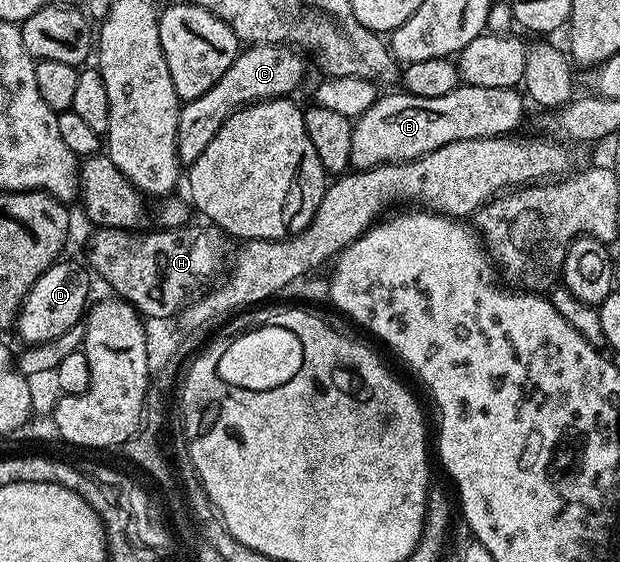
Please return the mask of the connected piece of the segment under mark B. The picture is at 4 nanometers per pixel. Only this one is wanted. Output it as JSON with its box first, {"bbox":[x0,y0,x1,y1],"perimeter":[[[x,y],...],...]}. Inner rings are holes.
{"bbox":[351,85,525,171],"perimeter":[[[460,85],[445,97],[417,97],[406,93],[380,94],[365,113],[353,123],[351,167],[369,171],[386,163],[403,163],[407,159],[425,157],[441,145],[470,139],[498,139],[510,136],[523,119],[525,99],[514,87],[489,89],[481,85]]]}

